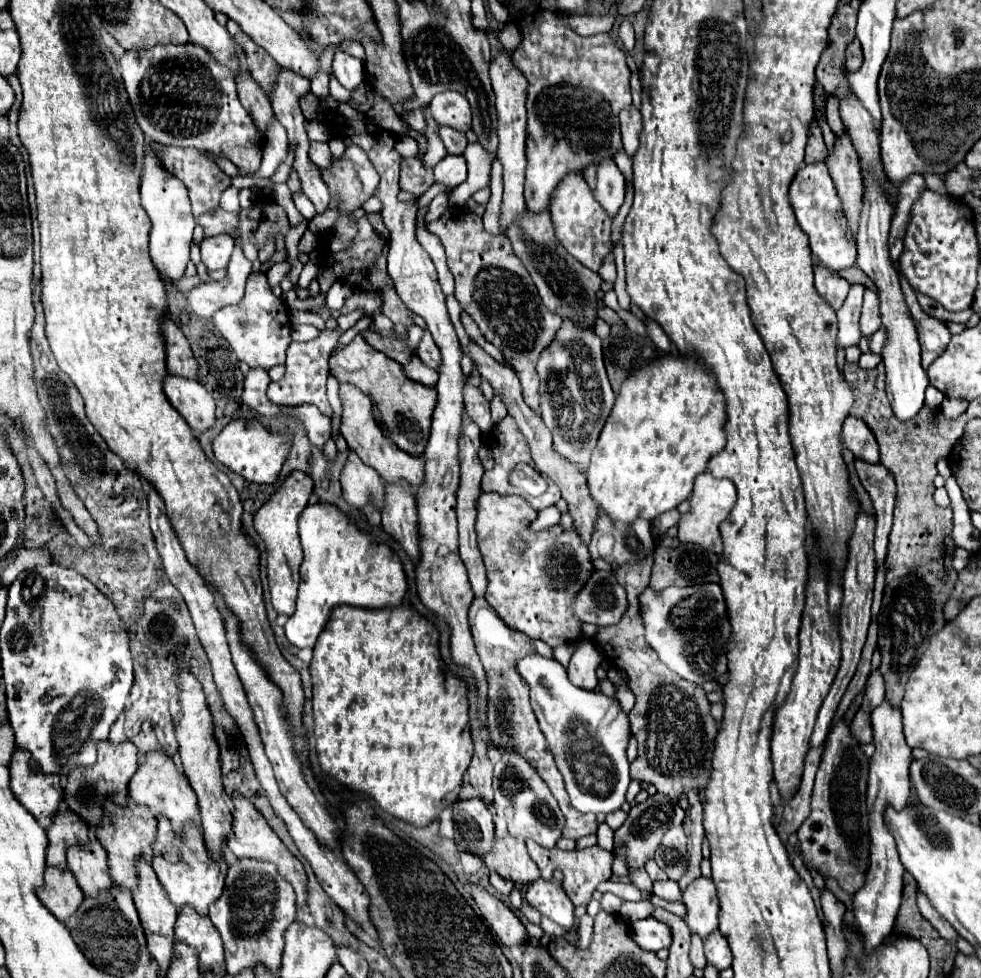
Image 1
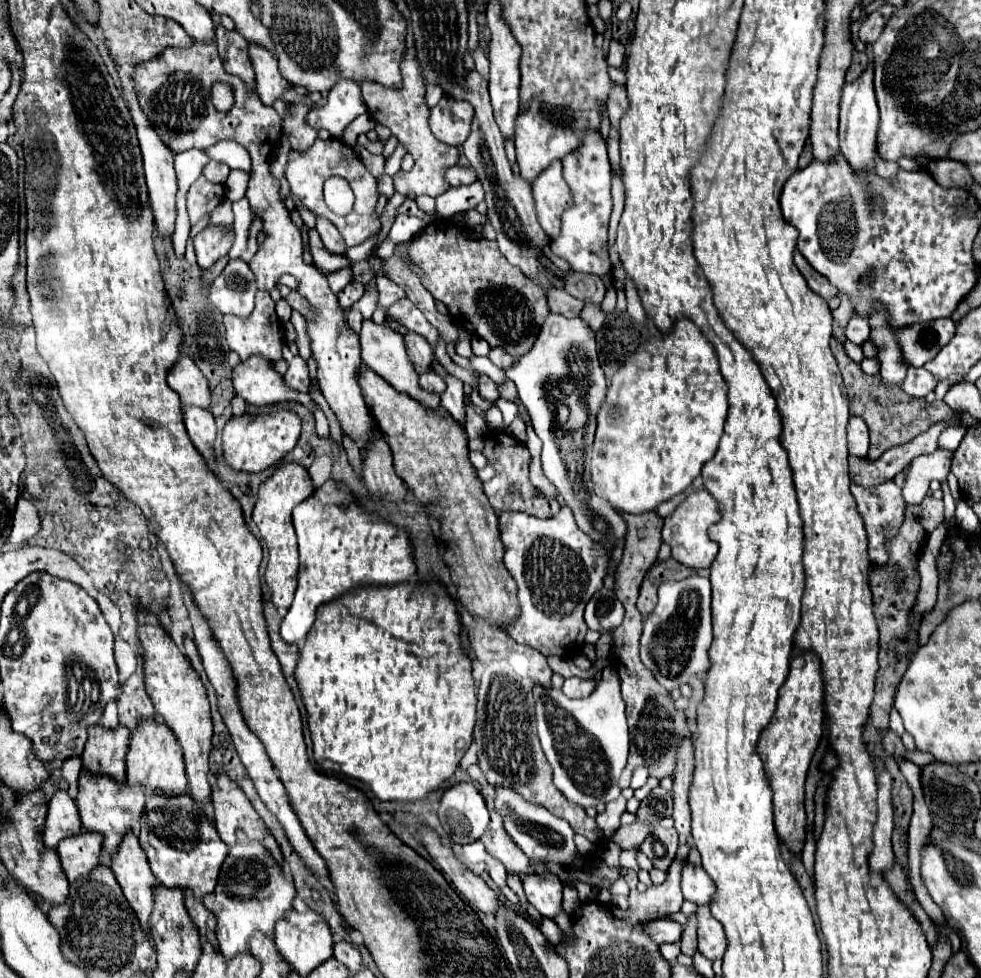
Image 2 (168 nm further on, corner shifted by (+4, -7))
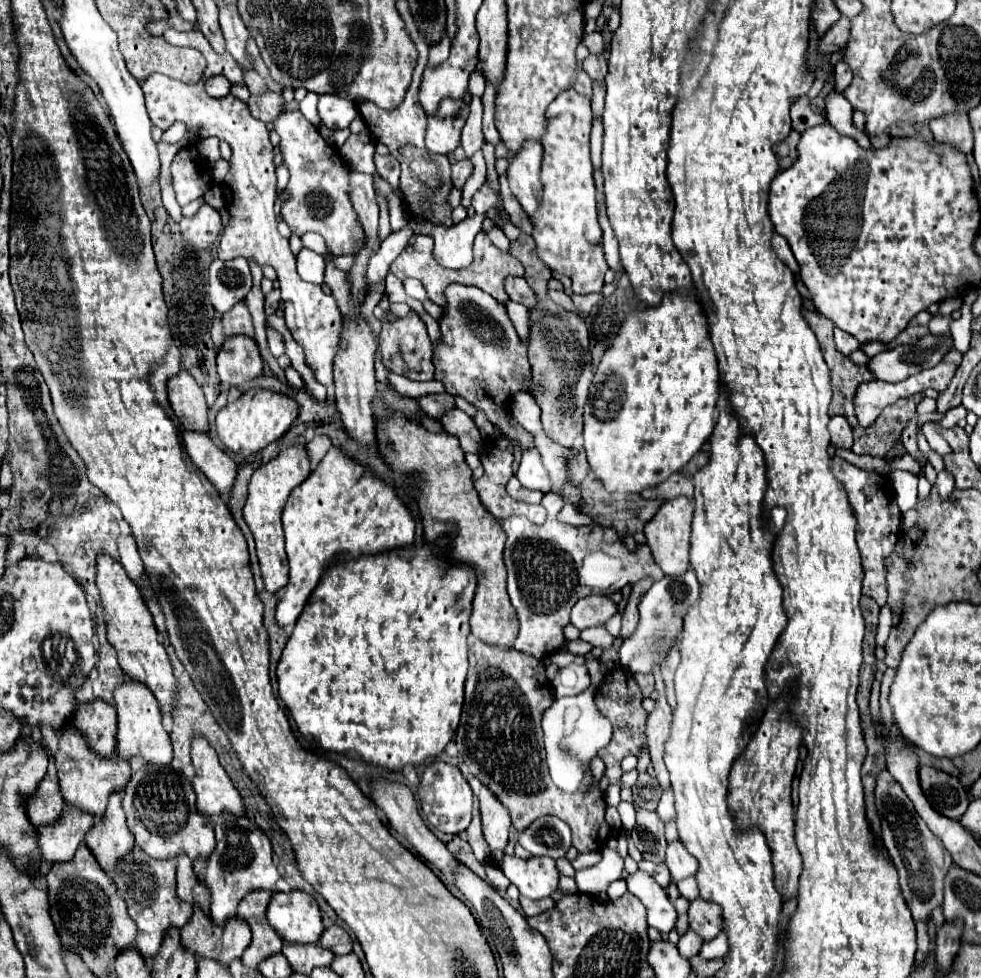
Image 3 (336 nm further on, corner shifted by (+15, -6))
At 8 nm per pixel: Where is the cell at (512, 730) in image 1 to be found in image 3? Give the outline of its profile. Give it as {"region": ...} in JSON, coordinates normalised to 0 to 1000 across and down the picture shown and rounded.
{"region":[[[482,655],[482,670],[486,676],[486,688],[478,688],[474,696],[474,721],[470,729],[470,739],[466,745],[466,766],[474,780],[478,782],[480,790],[519,827],[521,839],[525,848],[535,848],[535,844],[541,844],[547,835],[564,833],[576,839],[584,850],[584,864],[590,868],[590,872],[602,872],[613,870],[615,864],[623,856],[623,846],[617,842],[617,819],[613,817],[611,805],[592,807],[592,811],[572,811],[560,794],[558,782],[556,782],[556,766],[554,766],[554,754],[551,754],[551,729],[564,719],[564,709],[560,702],[560,696],[556,694],[556,680],[554,676],[547,676],[539,668],[531,668],[527,664],[515,664],[509,660],[496,660],[492,655]]]}

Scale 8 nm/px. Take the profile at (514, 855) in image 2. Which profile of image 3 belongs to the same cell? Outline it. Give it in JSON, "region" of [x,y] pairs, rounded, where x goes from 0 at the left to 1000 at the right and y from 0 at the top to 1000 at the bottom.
{"region":[[[490,807],[488,811],[488,829],[492,842],[492,854],[501,870],[515,870],[519,862],[521,837],[517,827],[498,811],[498,807]]]}

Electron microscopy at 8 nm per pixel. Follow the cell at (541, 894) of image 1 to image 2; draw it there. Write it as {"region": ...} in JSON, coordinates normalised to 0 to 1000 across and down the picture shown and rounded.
{"region":[[[532,894],[532,906],[536,912],[538,922],[559,939],[565,939],[565,935],[573,928],[573,902],[567,894]]]}

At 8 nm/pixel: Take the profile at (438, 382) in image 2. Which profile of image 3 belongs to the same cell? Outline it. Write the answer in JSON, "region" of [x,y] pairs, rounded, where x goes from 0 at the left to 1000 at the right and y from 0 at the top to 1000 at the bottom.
{"region":[[[431,404],[431,406],[425,406],[423,410],[441,428],[448,428],[450,422],[456,422],[458,418],[464,416],[464,410],[460,404]]]}

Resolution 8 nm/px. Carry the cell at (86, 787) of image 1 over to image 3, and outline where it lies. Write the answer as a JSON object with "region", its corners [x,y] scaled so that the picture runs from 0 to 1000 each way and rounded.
{"region":[[[97,717],[95,721],[83,719],[78,723],[78,733],[74,733],[74,739],[95,770],[105,776],[117,774],[119,729],[115,721],[105,717]]]}

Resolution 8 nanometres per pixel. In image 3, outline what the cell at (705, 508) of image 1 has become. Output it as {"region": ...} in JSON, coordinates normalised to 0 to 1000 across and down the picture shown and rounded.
{"region":[[[692,506],[684,512],[678,512],[670,527],[657,537],[657,549],[660,557],[664,559],[666,570],[670,572],[670,578],[680,588],[694,588],[704,582],[702,574],[702,547],[704,547],[704,531],[706,531],[706,510],[700,510],[698,506]]]}

